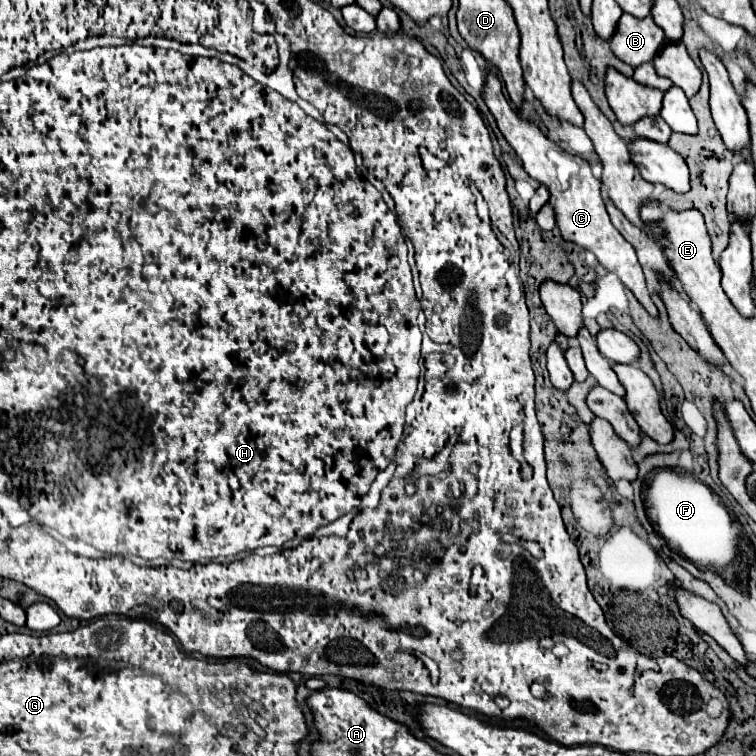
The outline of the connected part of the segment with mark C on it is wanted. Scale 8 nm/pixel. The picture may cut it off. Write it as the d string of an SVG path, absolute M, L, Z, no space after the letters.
M487 70L485 74L485 84L481 90L481 98L485 100L487 108L491 110L491 114L495 116L497 128L501 130L501 134L505 136L505 140L511 144L511 148L517 152L517 156L523 162L525 172L539 180L541 184L545 184L551 192L551 204L555 208L555 216L557 216L557 226L563 234L565 240L575 242L579 246L583 246L585 250L593 252L597 256L597 260L601 262L601 266L613 274L619 276L619 280L635 294L635 298L645 306L645 310L649 310L649 314L657 314L655 304L651 302L647 284L645 284L645 276L643 270L637 262L637 254L631 248L631 244L621 236L621 232L611 224L609 214L605 210L605 202L601 198L601 182L591 174L591 168L587 162L583 162L581 158L561 150L555 142L551 142L541 130L539 126L535 126L533 122L529 122L527 118L523 118L519 114L519 110L503 96L503 86L497 78L495 72Z

